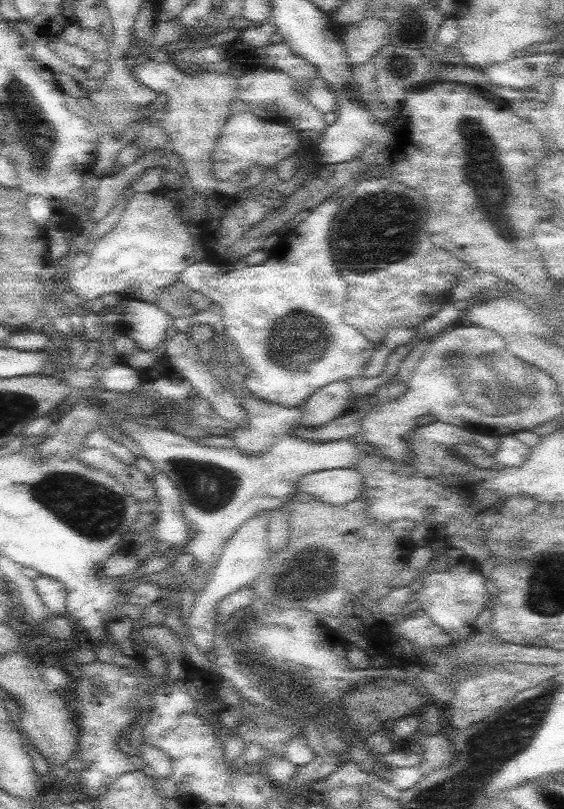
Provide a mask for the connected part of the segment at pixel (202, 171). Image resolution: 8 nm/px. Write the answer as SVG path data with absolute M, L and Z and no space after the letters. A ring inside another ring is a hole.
M148 60L144 64L132 68L138 80L157 93L164 93L169 98L166 112L162 115L159 125L169 136L167 147L178 154L187 176L192 182L195 197L198 199L218 196L216 188L219 181L212 170L212 155L218 135L225 127L230 102L237 98L239 78L230 74L203 72L192 76L182 71L182 65L173 62L156 62Z

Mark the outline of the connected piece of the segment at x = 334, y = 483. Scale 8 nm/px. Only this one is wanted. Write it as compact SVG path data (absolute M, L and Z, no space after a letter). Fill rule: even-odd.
M336 468L306 474L297 484L297 490L312 494L324 504L338 506L360 498L363 486L364 477L359 470Z

